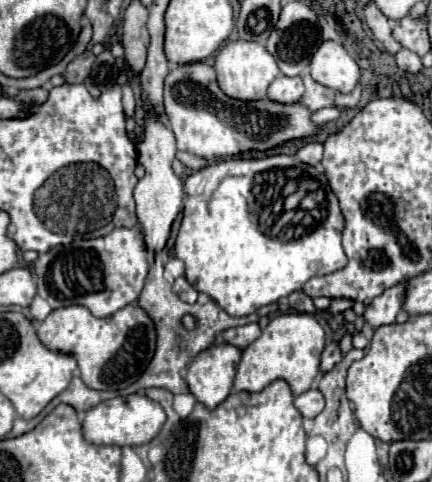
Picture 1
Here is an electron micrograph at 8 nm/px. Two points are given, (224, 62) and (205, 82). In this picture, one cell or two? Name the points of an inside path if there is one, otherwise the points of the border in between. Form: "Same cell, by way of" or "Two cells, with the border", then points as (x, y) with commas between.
Two cells, with the border (212, 63), (216, 70), (217, 82), (227, 96), (244, 101), (262, 100), (268, 97)

